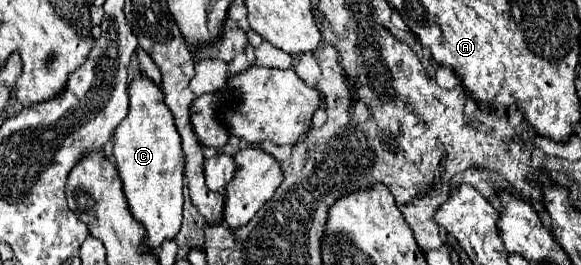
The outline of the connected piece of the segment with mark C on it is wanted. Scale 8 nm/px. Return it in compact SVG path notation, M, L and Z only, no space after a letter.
M139 73L131 85L129 85L129 115L125 117L125 121L119 123L119 127L115 129L115 147L113 147L113 157L117 161L117 169L123 181L123 191L129 203L129 209L133 213L133 217L143 223L147 237L145 237L145 245L149 247L159 247L165 239L173 239L181 227L181 211L183 211L183 149L181 149L181 137L177 133L177 127L173 123L173 115L169 111L169 107L163 103L165 93L161 91L161 87L157 83L153 83L153 79L149 79L147 75Z

